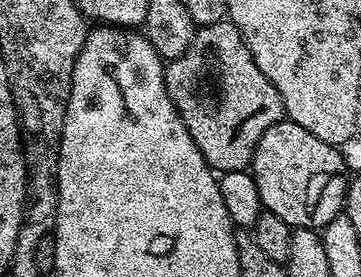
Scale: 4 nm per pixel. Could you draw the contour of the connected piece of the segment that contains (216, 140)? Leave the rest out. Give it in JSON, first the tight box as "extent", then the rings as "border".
{"extent":[165,19,285,174],"border":[[[226,19],[200,26],[191,47],[165,66],[165,86],[209,168],[218,174],[248,170],[263,131],[285,117],[279,91],[255,67],[255,59],[241,32]]]}

